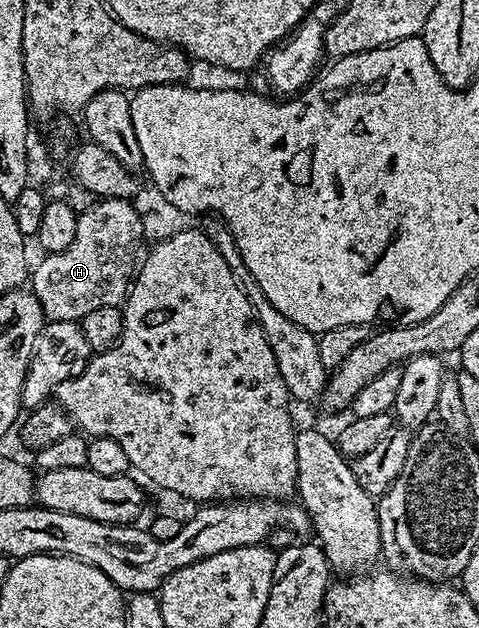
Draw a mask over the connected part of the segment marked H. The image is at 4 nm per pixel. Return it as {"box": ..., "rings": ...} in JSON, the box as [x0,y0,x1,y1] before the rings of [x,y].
{"box":[30,199,145,321],"rings":[[[97,199],[96,204],[78,215],[78,231],[74,234],[74,242],[66,246],[66,250],[49,252],[40,265],[30,272],[30,291],[36,295],[48,320],[80,321],[90,310],[99,310],[102,306],[123,305],[130,281],[134,276],[136,247],[145,239],[142,222],[135,212],[132,200]]]}

